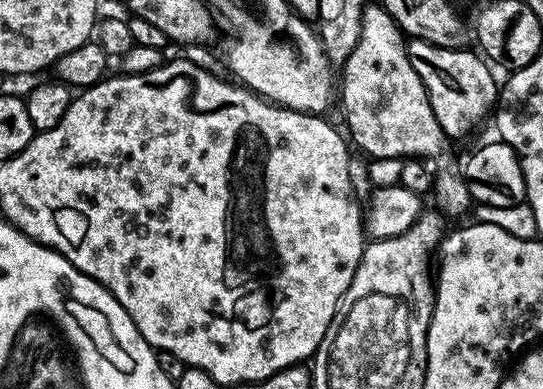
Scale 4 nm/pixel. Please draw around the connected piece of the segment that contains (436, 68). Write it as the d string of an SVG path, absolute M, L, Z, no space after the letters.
M409 40L407 46L410 67L418 71L418 79L422 79L426 87L430 107L434 107L434 119L438 119L445 138L464 137L474 132L498 101L498 81L496 85L495 75L488 70L489 62L479 52L468 49L434 47L425 41L413 40Z

